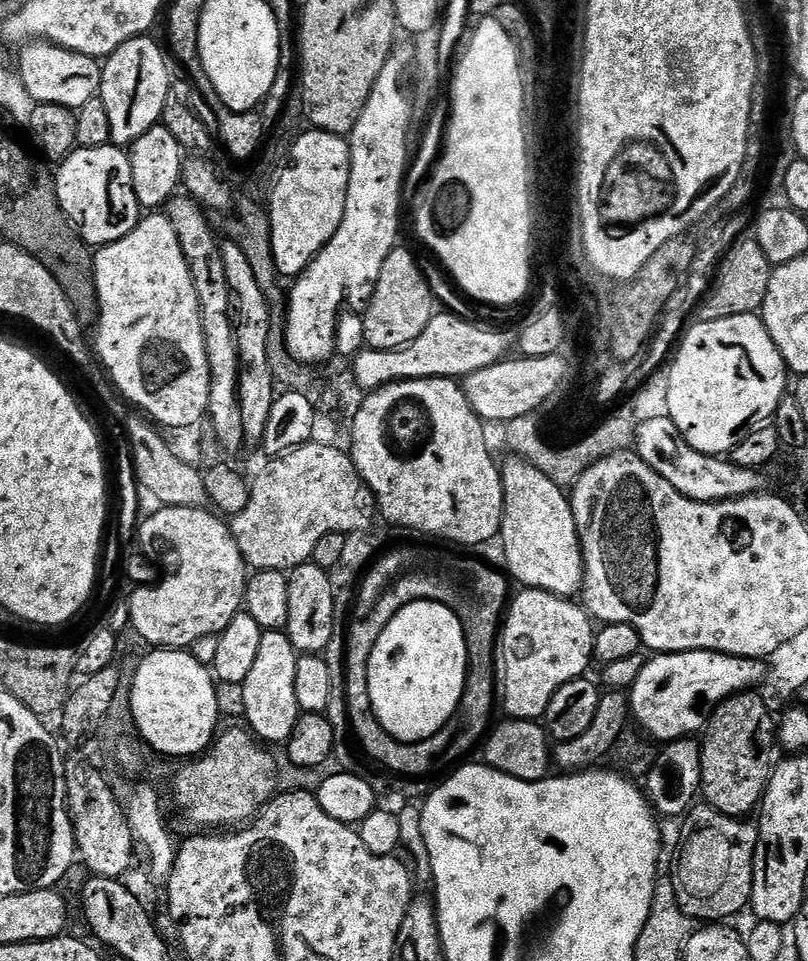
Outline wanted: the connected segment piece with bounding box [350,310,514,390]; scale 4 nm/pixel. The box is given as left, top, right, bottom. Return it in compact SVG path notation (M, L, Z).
M437 311L430 326L418 334L414 342L405 348L380 350L365 347L363 351L351 357L351 379L365 390L384 388L387 384L396 384L400 380L430 380L433 378L465 378L475 371L484 370L509 359L514 352L514 336L508 332L495 332L492 328L483 328L480 324L471 324L452 312Z

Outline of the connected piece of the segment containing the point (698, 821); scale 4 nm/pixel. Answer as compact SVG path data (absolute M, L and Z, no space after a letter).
M697 807L687 817L688 833L672 864L670 879L680 909L693 921L728 922L731 916L738 915L743 908L745 911L752 903L754 858L760 830L753 821L751 824L751 819L727 816L717 808L703 807Z

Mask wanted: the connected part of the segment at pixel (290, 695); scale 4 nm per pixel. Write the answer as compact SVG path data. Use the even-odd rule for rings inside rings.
M265 631L258 646L258 658L255 659L254 667L243 685L246 698L243 719L248 720L247 727L253 737L265 745L283 745L301 718L298 693L294 688L297 655L296 647L290 642L287 631Z

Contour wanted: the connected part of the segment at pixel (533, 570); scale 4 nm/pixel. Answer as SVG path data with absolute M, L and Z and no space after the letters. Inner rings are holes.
M519 458L505 459L500 468L500 477L504 487L504 520L500 524L499 539L504 540L507 575L524 588L537 588L565 598L575 597L584 586L584 555L580 549L580 535L574 522L572 502L565 489L550 482L542 470Z

